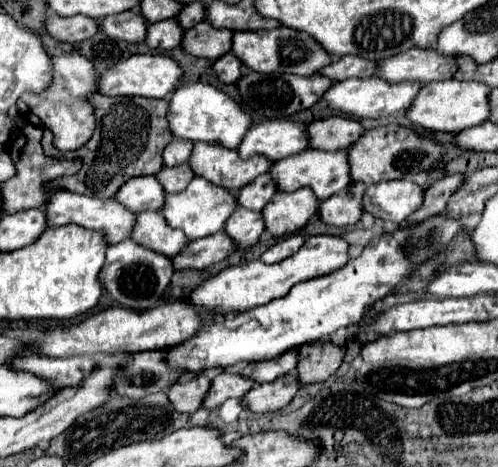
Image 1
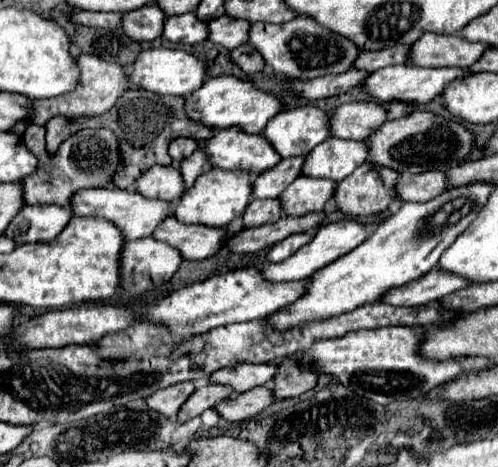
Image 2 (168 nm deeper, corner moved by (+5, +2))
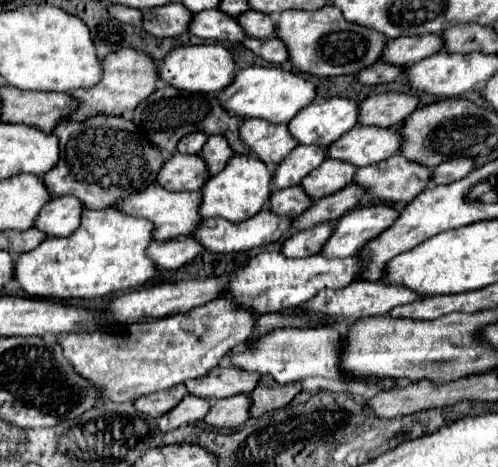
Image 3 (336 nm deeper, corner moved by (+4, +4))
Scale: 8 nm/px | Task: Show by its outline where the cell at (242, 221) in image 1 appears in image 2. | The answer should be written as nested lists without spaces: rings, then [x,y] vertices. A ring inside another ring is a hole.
[[[253,199],[253,203],[247,207],[243,215],[245,227],[259,227],[267,223],[279,221],[283,215],[283,207],[279,199]]]

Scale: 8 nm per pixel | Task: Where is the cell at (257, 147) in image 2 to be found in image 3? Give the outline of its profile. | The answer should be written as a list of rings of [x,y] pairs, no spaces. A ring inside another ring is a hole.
[[[244,119],[238,131],[242,143],[266,165],[278,165],[296,147],[286,125],[272,125],[264,119]]]

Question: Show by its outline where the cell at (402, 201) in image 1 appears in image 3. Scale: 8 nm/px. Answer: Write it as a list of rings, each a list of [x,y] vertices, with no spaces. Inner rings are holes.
[[[452,159],[442,165],[438,165],[432,171],[432,185],[450,185],[452,181],[458,181],[466,177],[474,169],[472,159]]]

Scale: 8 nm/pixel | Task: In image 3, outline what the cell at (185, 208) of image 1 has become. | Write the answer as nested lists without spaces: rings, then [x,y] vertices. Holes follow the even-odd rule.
[[[244,153],[244,155],[234,155],[228,165],[214,175],[212,179],[206,179],[202,185],[202,203],[198,207],[200,217],[224,217],[228,221],[244,221],[252,215],[256,215],[262,205],[270,197],[270,183],[272,183],[272,173],[268,167],[254,155],[254,153]]]

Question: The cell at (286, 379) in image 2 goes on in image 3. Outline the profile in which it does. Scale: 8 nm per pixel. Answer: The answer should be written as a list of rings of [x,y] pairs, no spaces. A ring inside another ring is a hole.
[[[262,377],[258,387],[250,393],[250,397],[252,397],[252,417],[258,417],[258,415],[272,411],[272,409],[286,407],[300,391],[302,391],[302,385],[296,383],[296,381],[282,385],[282,383],[272,381],[272,377]]]

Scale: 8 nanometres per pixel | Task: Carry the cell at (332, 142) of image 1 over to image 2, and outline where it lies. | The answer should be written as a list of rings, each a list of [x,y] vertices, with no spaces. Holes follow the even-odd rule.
[[[377,101],[343,103],[331,115],[331,135],[339,139],[365,141],[387,121],[387,109]]]

